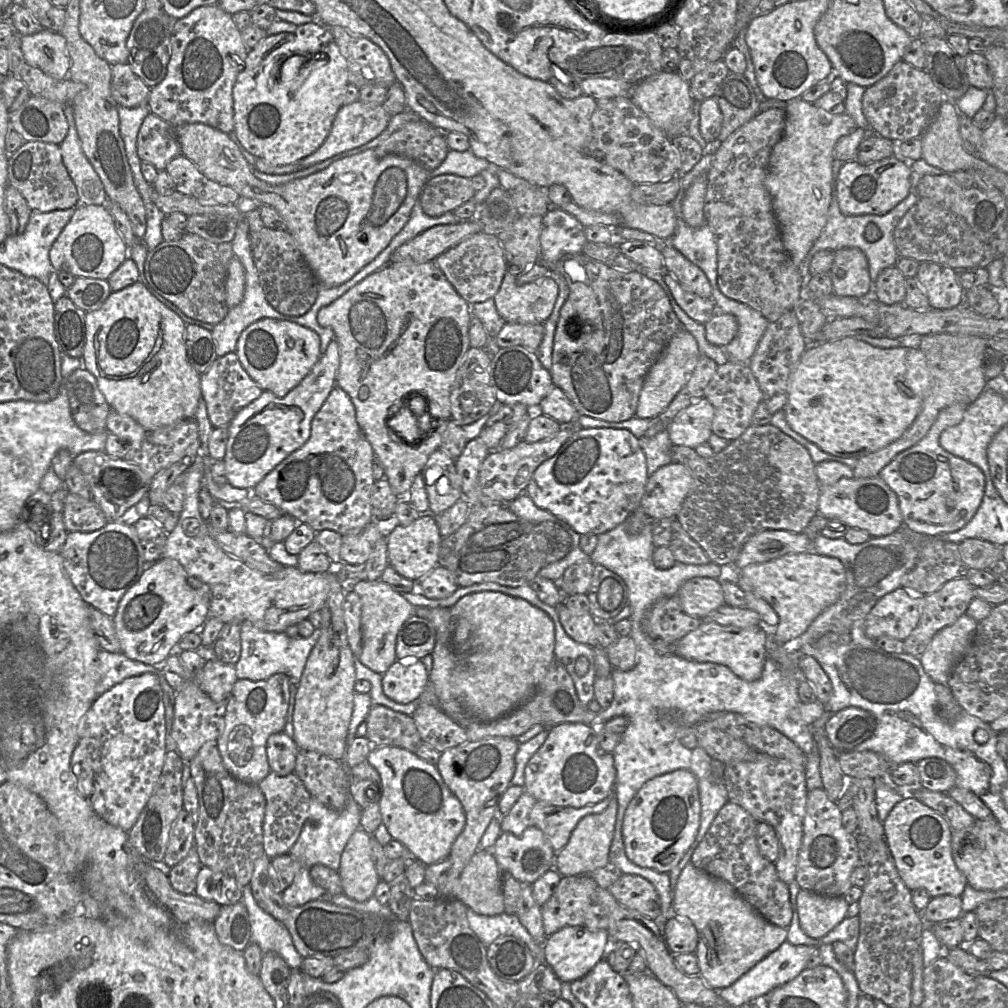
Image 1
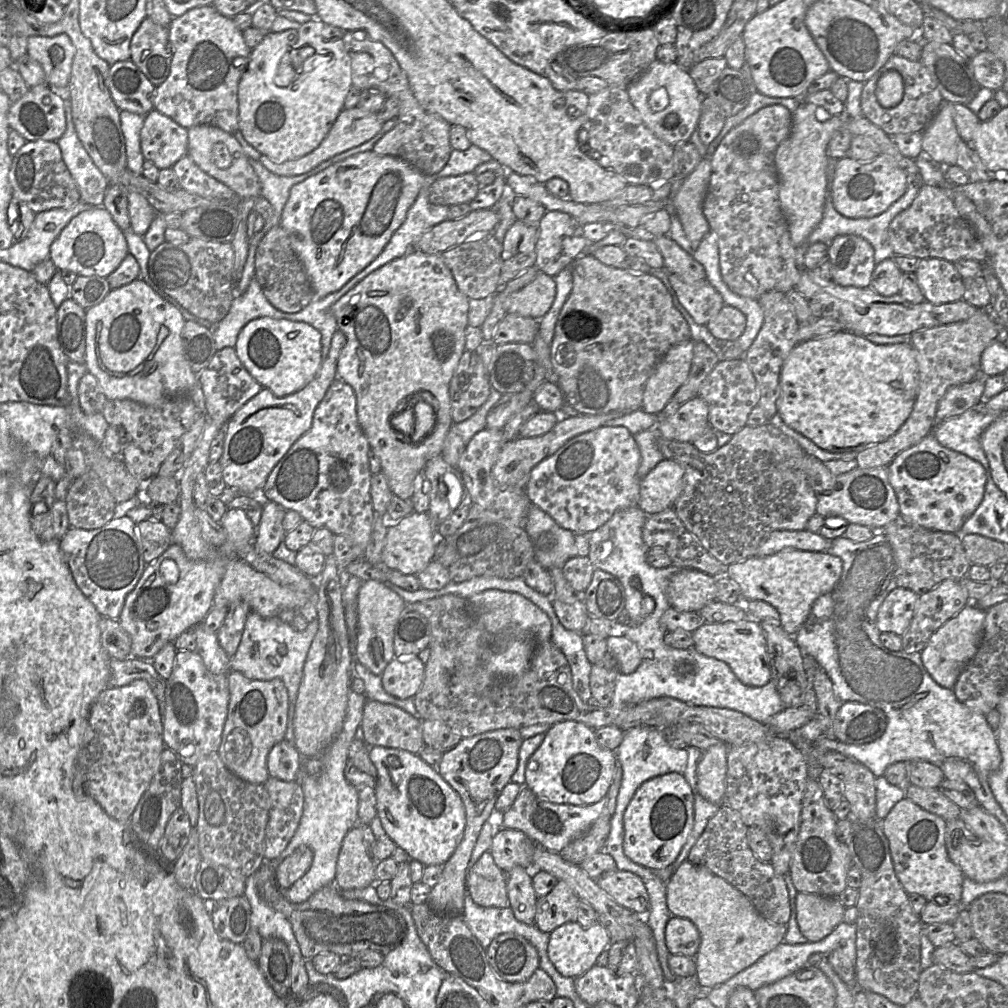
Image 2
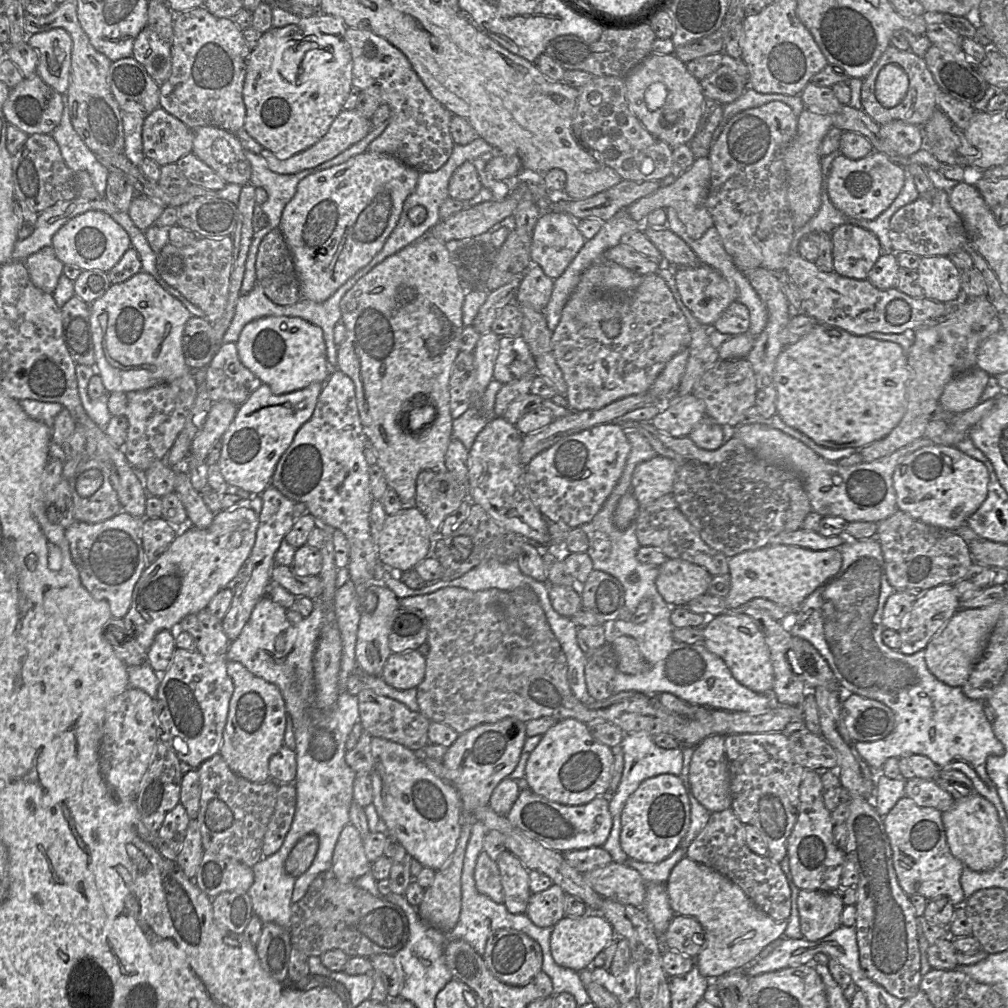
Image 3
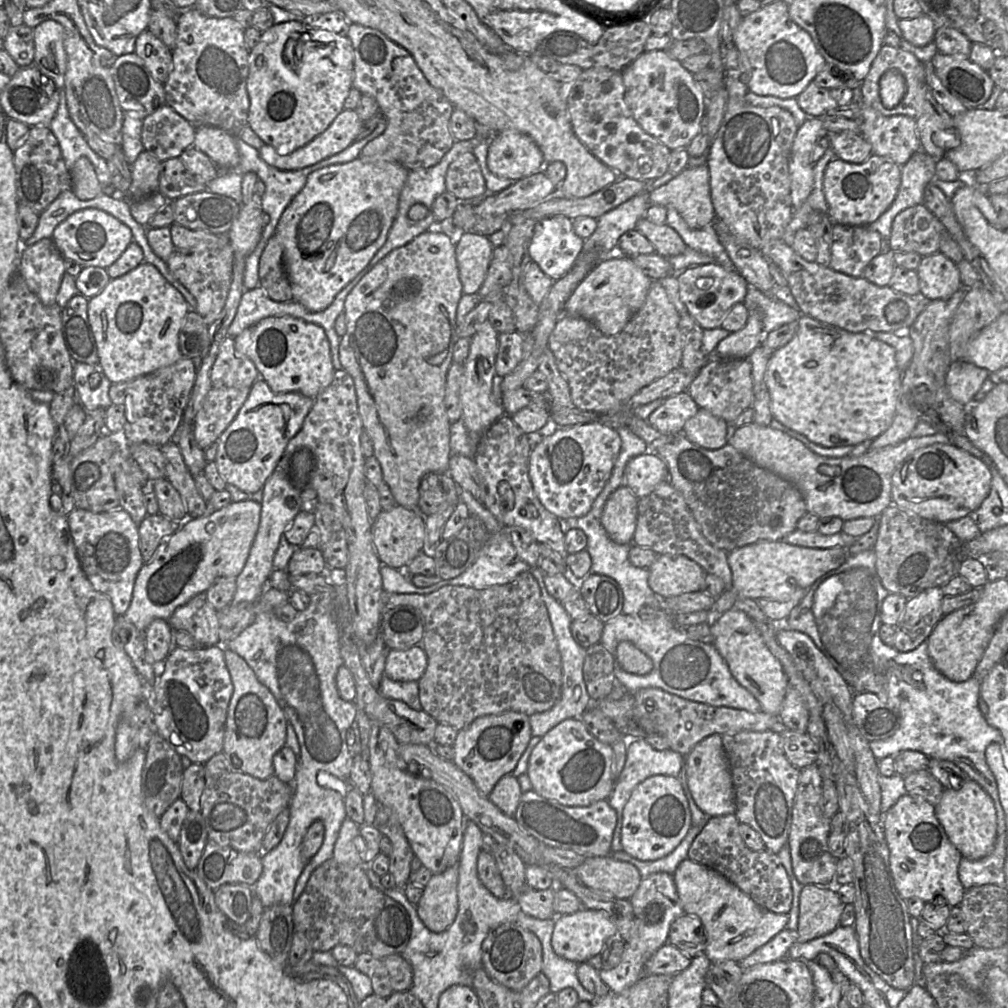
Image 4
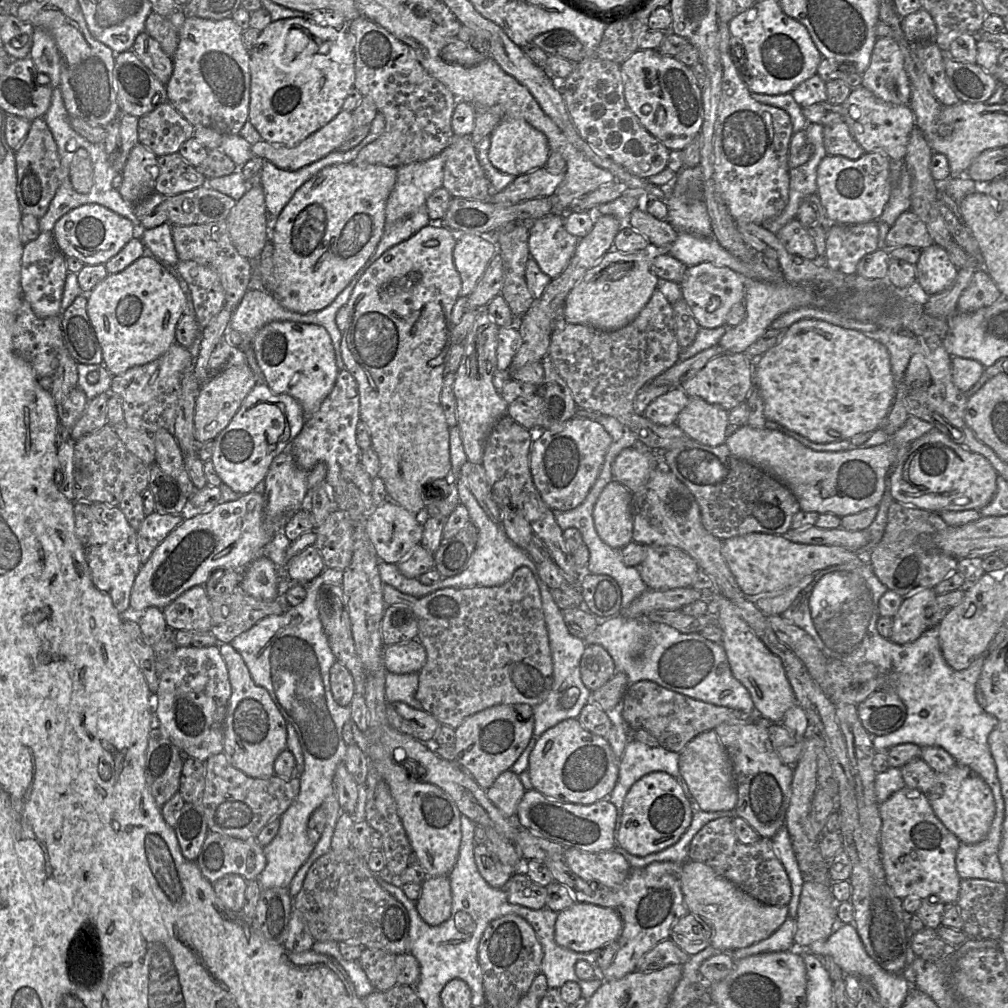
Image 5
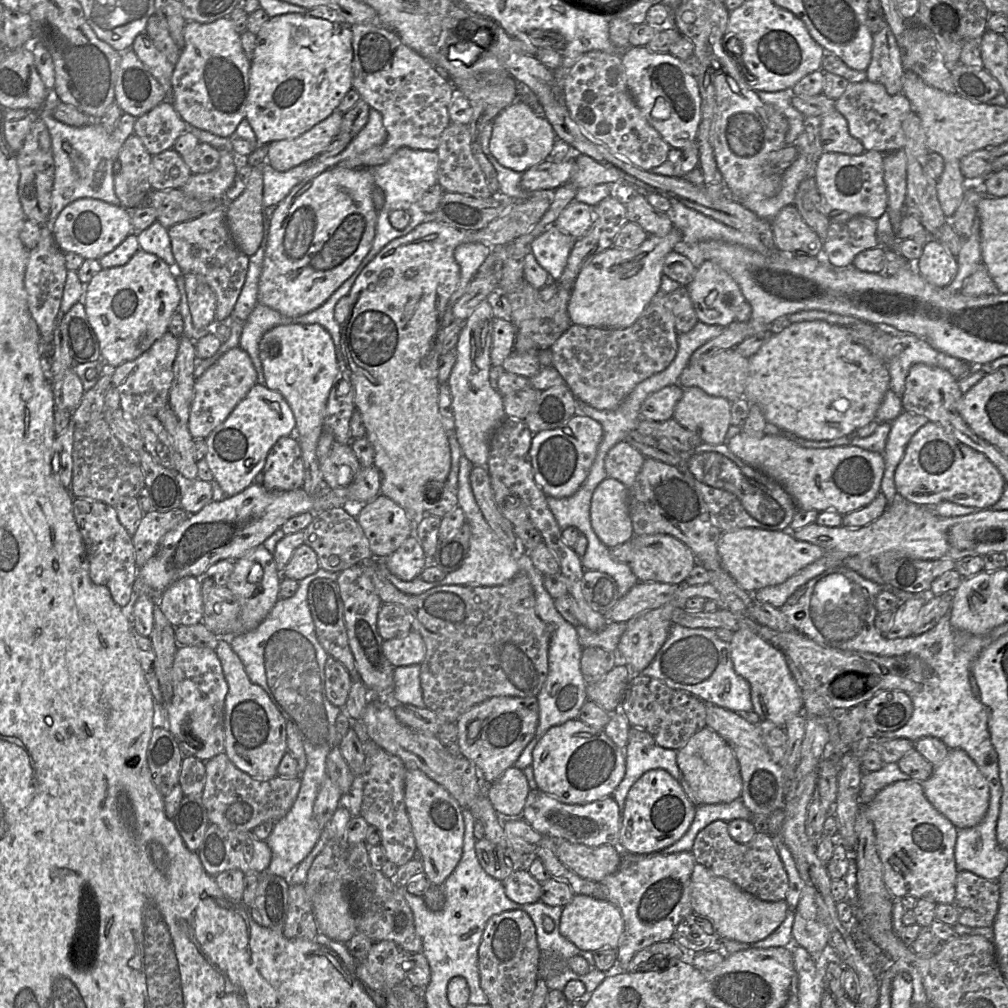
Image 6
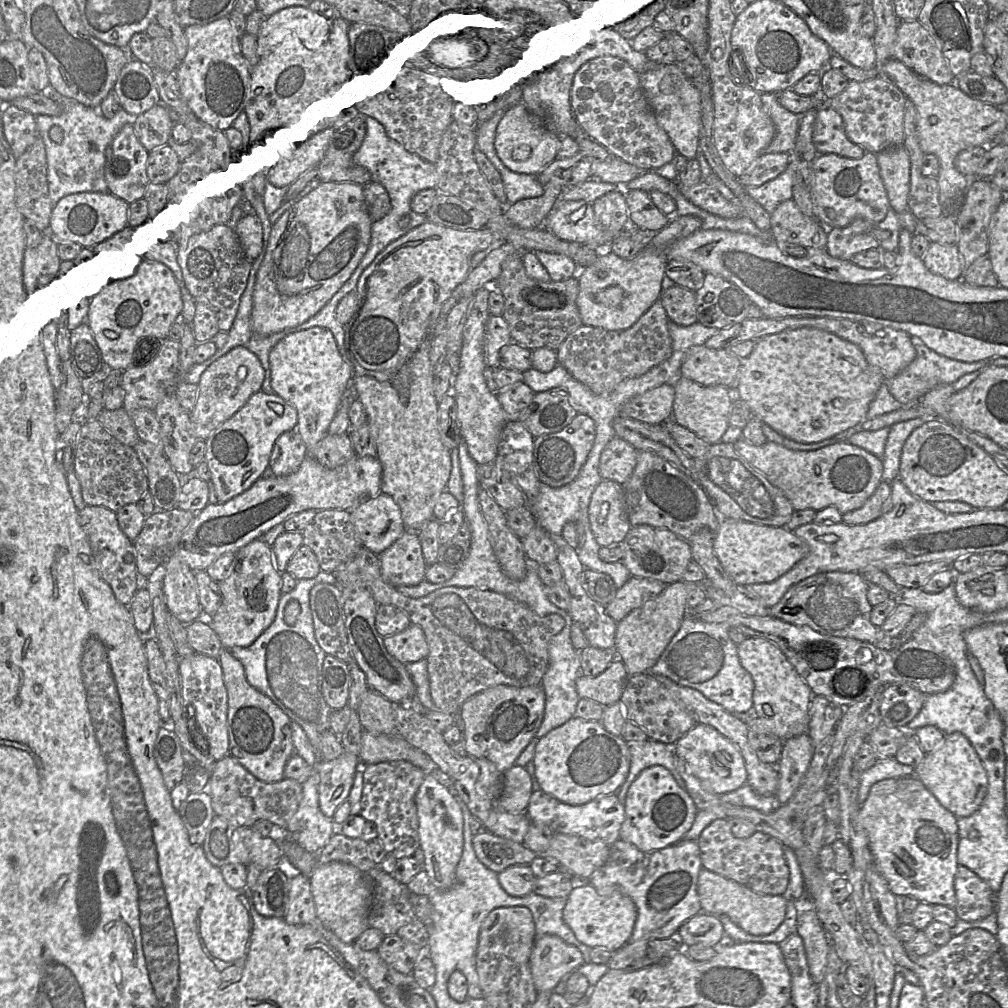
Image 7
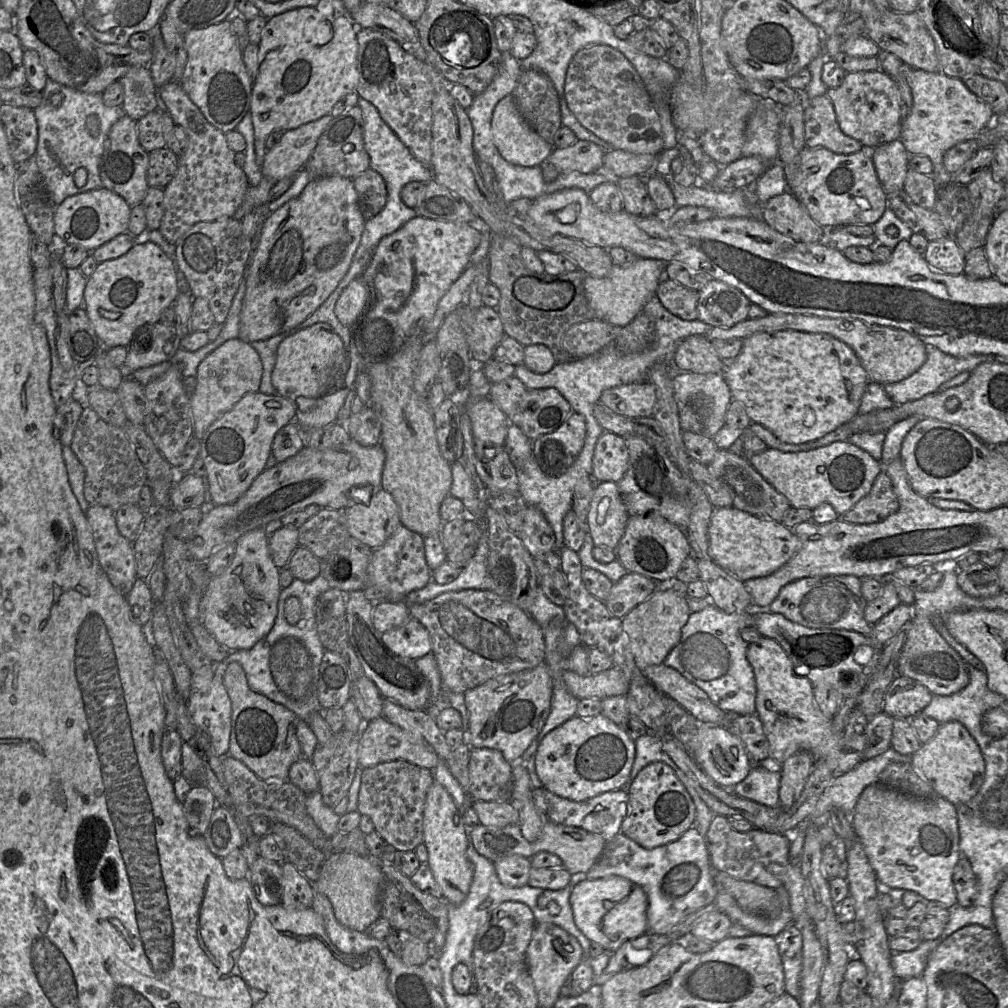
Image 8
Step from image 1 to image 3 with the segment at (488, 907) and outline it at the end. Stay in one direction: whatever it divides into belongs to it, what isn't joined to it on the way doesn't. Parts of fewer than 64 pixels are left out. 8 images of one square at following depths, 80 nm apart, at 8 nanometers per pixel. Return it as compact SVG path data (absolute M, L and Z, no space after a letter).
M484 850L477 858L474 880L479 893L486 895L495 903L504 903L501 876L497 863Z

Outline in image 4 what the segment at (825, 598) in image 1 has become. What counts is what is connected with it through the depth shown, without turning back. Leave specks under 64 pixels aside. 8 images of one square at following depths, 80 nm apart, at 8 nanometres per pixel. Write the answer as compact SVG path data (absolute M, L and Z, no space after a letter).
M784 539L760 540L728 552L728 564L732 571L732 586L715 599L711 615L721 615L734 608L738 597L789 601L799 589L810 589L825 574L839 568L848 558L848 548L810 548L796 546Z

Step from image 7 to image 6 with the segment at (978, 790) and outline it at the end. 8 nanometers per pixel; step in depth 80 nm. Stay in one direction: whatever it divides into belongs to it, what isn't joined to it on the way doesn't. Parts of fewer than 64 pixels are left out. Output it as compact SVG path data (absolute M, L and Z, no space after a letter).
M949 749L945 759L933 766L932 775L919 782L932 806L945 816L957 829L979 824L988 809L990 788L976 763L962 749Z

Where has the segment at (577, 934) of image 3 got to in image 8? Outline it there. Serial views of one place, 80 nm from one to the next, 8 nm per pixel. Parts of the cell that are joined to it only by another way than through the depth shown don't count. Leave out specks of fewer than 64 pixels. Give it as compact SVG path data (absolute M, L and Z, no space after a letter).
M581 876L580 881L571 886L569 902L577 928L609 954L624 942L647 933L647 896L640 886L628 879L610 876L589 880Z

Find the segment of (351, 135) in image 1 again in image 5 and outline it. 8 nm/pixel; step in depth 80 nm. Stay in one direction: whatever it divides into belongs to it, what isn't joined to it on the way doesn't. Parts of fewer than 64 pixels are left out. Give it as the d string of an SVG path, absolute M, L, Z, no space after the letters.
M342 110L327 125L294 147L261 140L251 145L251 152L254 157L267 160L279 169L296 171L336 151L354 128L352 112Z

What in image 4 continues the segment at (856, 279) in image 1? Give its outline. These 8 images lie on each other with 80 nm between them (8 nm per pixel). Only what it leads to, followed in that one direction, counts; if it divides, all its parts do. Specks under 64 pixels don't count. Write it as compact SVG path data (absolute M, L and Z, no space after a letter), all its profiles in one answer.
M833 224L830 268L862 277L870 261L882 252L882 236L867 226Z

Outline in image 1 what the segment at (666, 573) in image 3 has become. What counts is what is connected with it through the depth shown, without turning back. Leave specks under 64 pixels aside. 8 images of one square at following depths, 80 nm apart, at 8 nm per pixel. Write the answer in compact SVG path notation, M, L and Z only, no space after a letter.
M708 577L687 580L676 596L683 611L699 619L703 619L713 610L726 605L721 584L718 580Z

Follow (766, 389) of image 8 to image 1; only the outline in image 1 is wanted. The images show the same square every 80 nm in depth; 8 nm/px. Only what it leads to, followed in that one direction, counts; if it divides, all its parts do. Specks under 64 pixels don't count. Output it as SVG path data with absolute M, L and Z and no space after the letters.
M854 337L811 343L802 355L788 384L784 406L786 421L795 432L821 450L841 458L860 459L899 439L918 416L931 384L924 353L918 347L880 348Z

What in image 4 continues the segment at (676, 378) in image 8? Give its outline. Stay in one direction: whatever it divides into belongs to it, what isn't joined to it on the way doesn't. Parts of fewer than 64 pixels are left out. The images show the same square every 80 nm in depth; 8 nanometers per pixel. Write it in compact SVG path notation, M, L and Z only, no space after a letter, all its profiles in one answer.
M703 408L685 422L682 431L689 441L710 450L727 443L726 432L727 422Z

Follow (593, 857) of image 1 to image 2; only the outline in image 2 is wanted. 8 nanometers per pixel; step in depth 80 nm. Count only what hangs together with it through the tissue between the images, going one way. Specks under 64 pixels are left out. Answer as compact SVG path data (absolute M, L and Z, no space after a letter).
M617 761L616 771L613 780L610 784L610 787L608 789L608 792L606 794L606 803L604 805L601 815L593 822L593 824L584 834L575 838L568 845L566 845L560 852L558 852L565 861L575 865L581 865L581 863L587 858L591 857L599 851L604 851L603 848L610 832L611 818L616 807L616 798L619 792L621 778L622 770L621 767L618 765Z

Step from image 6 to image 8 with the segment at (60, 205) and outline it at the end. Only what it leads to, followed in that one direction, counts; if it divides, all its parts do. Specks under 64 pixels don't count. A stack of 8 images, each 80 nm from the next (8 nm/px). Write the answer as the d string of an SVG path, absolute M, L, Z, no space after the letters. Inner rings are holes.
M50 78L41 93L42 102L33 109L38 125L35 157L51 202L57 206L70 196L103 187L99 164L105 142L110 128L125 112L121 106L106 106L102 101L102 94L85 93ZM79 168L86 169L88 174L87 182L82 187L78 187L74 181Z

